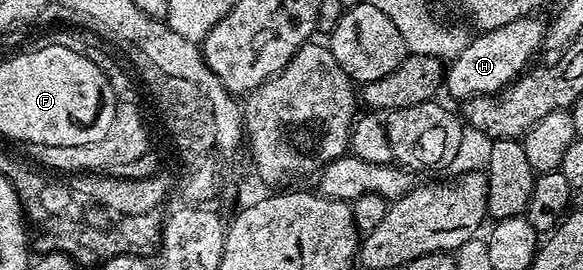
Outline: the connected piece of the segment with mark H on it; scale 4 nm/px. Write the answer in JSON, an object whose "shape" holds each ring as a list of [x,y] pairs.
{"shape":[[[519,17],[497,29],[477,32],[469,40],[467,47],[457,57],[451,58],[446,71],[446,93],[448,89],[450,96],[467,99],[479,95],[494,95],[511,85],[525,72],[529,64],[527,61],[535,55],[536,48],[541,48],[545,44],[546,25],[537,17]]]}

